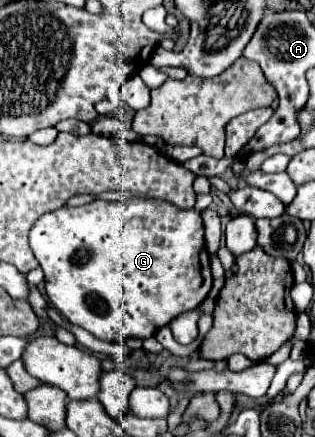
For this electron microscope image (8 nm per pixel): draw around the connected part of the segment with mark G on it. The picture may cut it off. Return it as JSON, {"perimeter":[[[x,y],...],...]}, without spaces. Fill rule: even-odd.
{"perimeter":[[[94,200],[84,206],[62,206],[40,216],[30,230],[30,248],[46,274],[48,300],[72,322],[106,342],[148,338],[178,314],[198,306],[212,288],[210,256],[204,244],[202,218],[162,200]]]}

